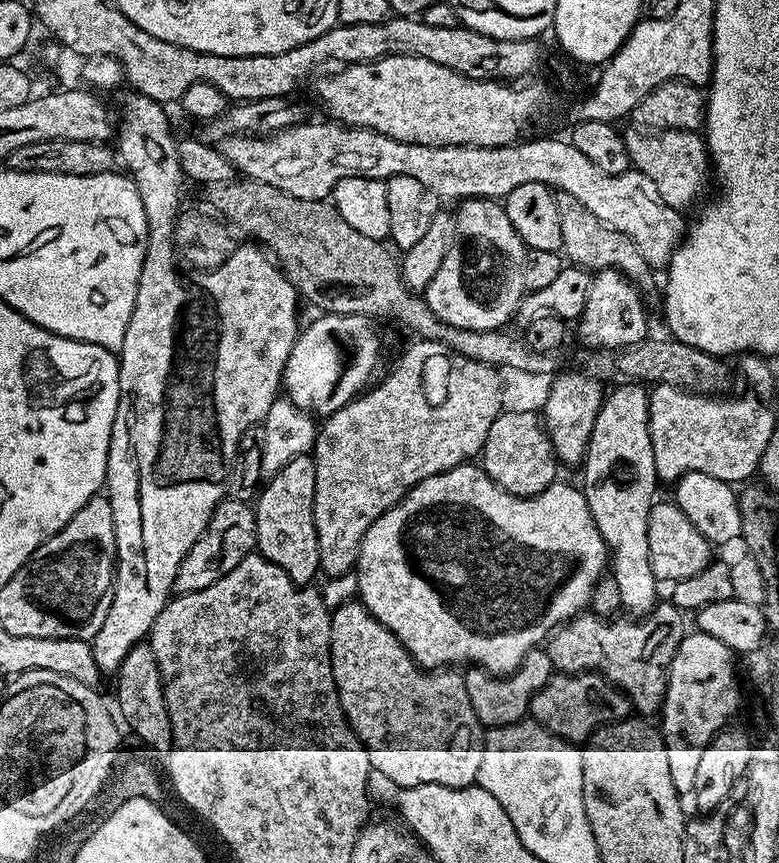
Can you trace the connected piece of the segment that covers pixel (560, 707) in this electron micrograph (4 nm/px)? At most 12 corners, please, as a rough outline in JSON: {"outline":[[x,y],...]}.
{"outline":[[599,672],[552,675],[531,719],[565,742],[625,719],[624,693]]}

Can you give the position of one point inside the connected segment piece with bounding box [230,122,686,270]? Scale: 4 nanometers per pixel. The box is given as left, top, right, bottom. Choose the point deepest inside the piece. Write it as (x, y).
(307, 160)

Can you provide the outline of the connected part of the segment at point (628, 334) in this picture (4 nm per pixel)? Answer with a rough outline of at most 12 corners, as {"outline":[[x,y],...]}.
{"outline":[[599,269],[578,321],[585,349],[649,339],[636,285]]}

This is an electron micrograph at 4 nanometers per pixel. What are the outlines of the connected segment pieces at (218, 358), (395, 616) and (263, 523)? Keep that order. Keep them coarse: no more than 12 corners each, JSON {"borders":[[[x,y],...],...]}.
{"borders":[[[165,105],[114,136],[148,245],[119,348],[146,587],[112,577],[101,673],[152,631],[298,335],[244,242],[179,268]],[[465,462],[362,538],[420,667],[508,676],[591,605],[583,491]],[[316,462],[259,489],[255,551],[308,586],[320,572]]]}

